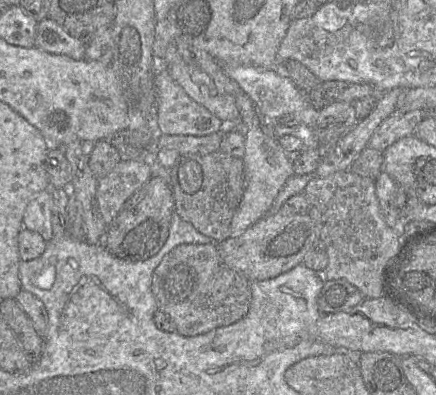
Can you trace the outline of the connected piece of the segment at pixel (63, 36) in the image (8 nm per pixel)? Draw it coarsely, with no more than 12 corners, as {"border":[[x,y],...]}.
{"border":[[50,18],[38,22],[35,47],[85,59],[86,45]]}

